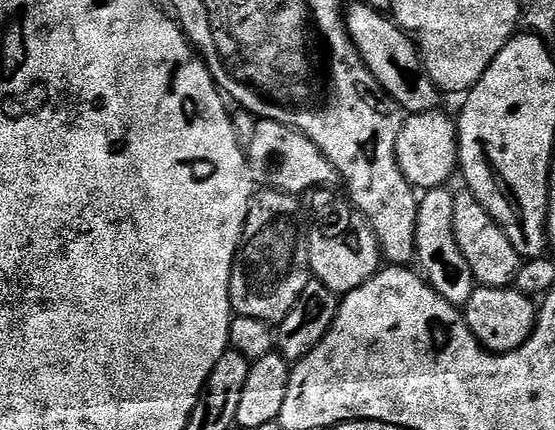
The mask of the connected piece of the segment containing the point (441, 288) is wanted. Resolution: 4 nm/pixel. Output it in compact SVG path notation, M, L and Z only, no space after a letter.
M449 188L426 190L420 195L415 220L415 262L431 289L439 292L439 296L443 296L443 300L447 300L453 306L464 308L467 300L471 300L473 295L475 279L471 272L471 264L467 264L463 252L459 252L459 244L455 240L453 195L454 191Z

